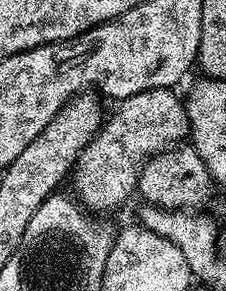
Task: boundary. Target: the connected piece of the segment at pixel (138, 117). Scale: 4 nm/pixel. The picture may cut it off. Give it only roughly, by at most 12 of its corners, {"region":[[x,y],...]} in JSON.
{"region":[[159,87],[115,104],[76,158],[89,212],[120,207],[140,168],[189,134],[185,104]]}

